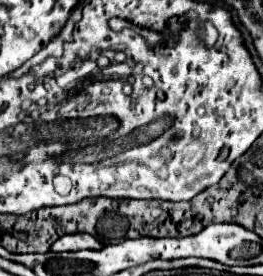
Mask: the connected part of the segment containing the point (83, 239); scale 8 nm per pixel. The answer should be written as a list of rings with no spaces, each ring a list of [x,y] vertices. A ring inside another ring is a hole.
[[[75,233],[75,235],[63,235],[59,241],[53,243],[51,251],[83,251],[83,249],[103,249],[103,243],[97,241],[89,233]]]

